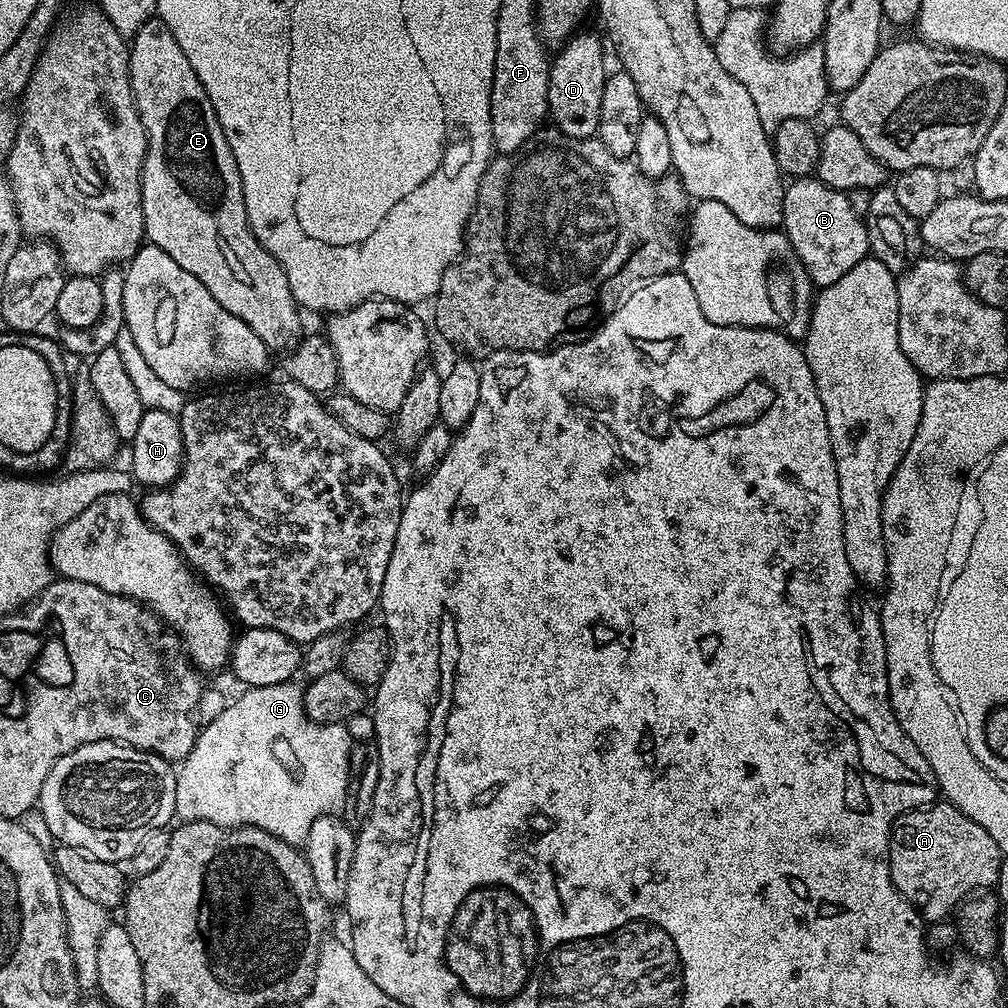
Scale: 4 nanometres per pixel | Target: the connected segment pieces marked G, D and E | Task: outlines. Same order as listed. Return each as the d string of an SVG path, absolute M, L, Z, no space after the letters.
M296 682L287 684L275 684L274 686L258 686L257 688L245 687L244 693L237 700L233 699L214 718L214 722L203 725L196 733L196 745L192 747L190 754L179 765L176 772L176 803L196 804L195 819L209 820L223 828L261 828L270 834L274 834L280 840L297 846L303 845L310 834L310 826L319 816L336 814L344 807L346 790L348 789L348 775L350 774L350 750L354 741L347 732L344 724L316 724L304 713L304 688L296 685Z
M577 31L563 41L557 56L553 55L548 70L548 116L551 123L570 138L592 138L599 133L602 114L602 86L606 75L606 44L592 32Z
M158 18L146 20L137 29L135 35L131 37L128 69L132 79L132 97L136 100L136 109L140 115L144 133L148 135L148 149L144 155L144 169L140 179L142 182L144 234L147 243L166 250L166 254L170 254L170 258L174 258L174 262L178 262L178 266L182 266L182 270L194 274L194 278L198 278L198 282L202 282L202 286L206 286L206 290L210 290L210 294L214 294L214 298L218 298L218 302L222 302L222 306L226 306L226 310L230 310L230 314L242 318L242 322L246 322L246 326L250 326L250 330L254 330L254 334L258 334L258 338L262 338L262 342L270 350L276 350L276 348L291 350L295 348L302 339L302 331L300 332L300 315L302 315L302 312L296 303L294 294L290 290L290 282L286 282L286 274L282 270L282 266L260 245L258 238L252 233L248 225L242 178L238 174L234 154L226 142L226 134L222 134L222 126L218 126L218 114L214 114L214 106L210 102L202 82L198 82L198 74L194 74L194 66L190 66L190 62L186 59L186 54L182 54L182 46L178 46L178 42L174 42L174 34L170 34L168 27Z

